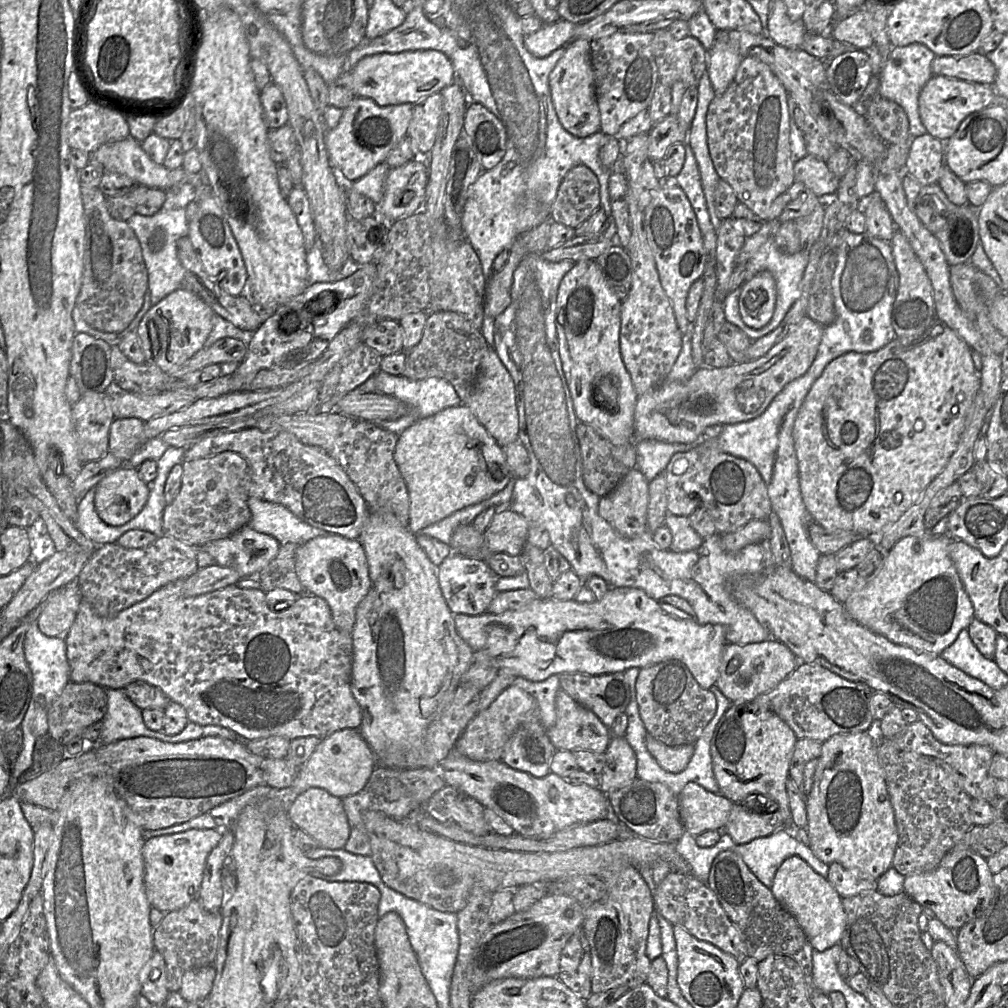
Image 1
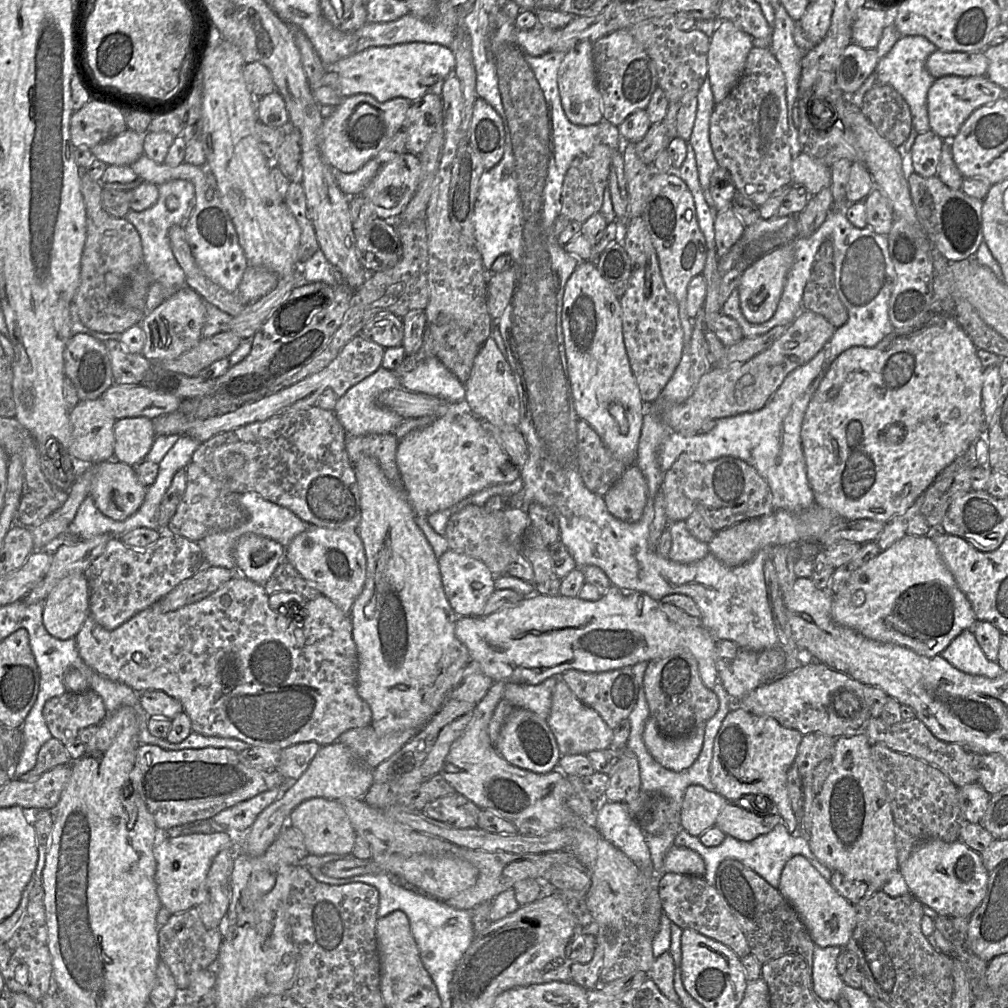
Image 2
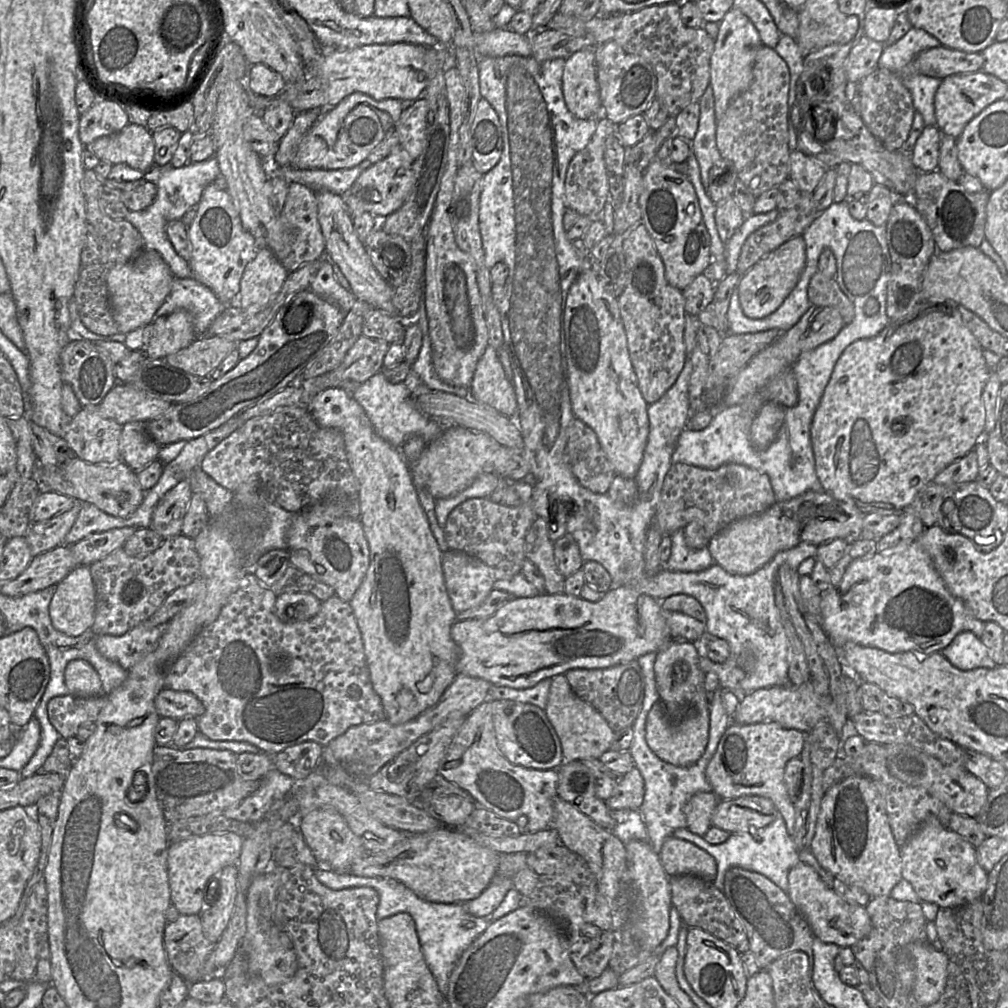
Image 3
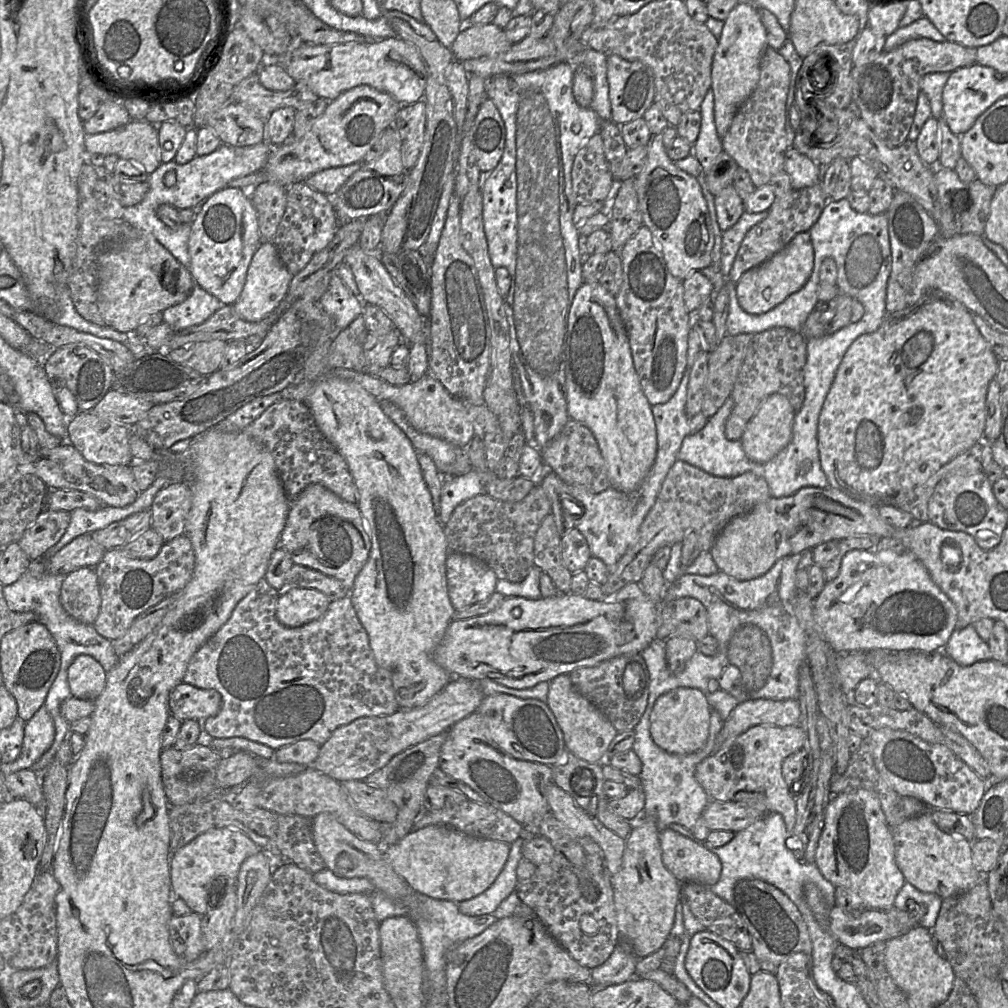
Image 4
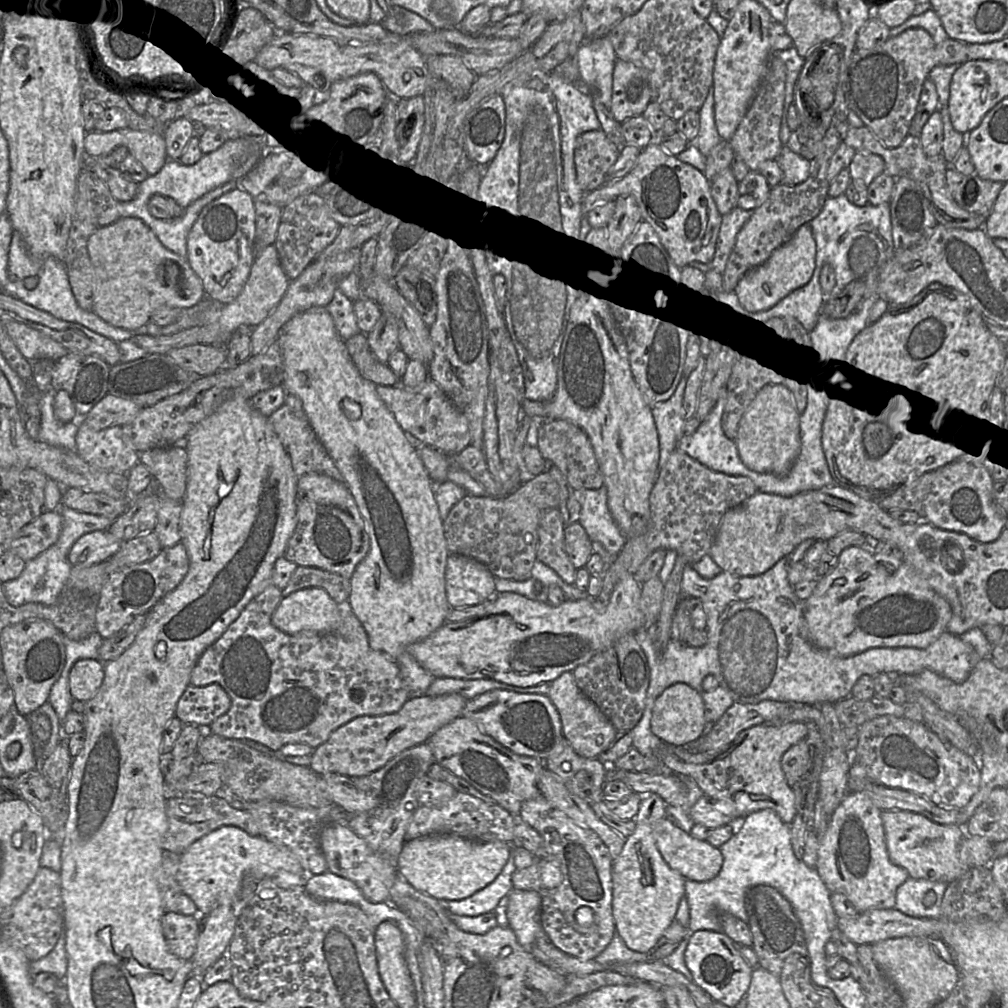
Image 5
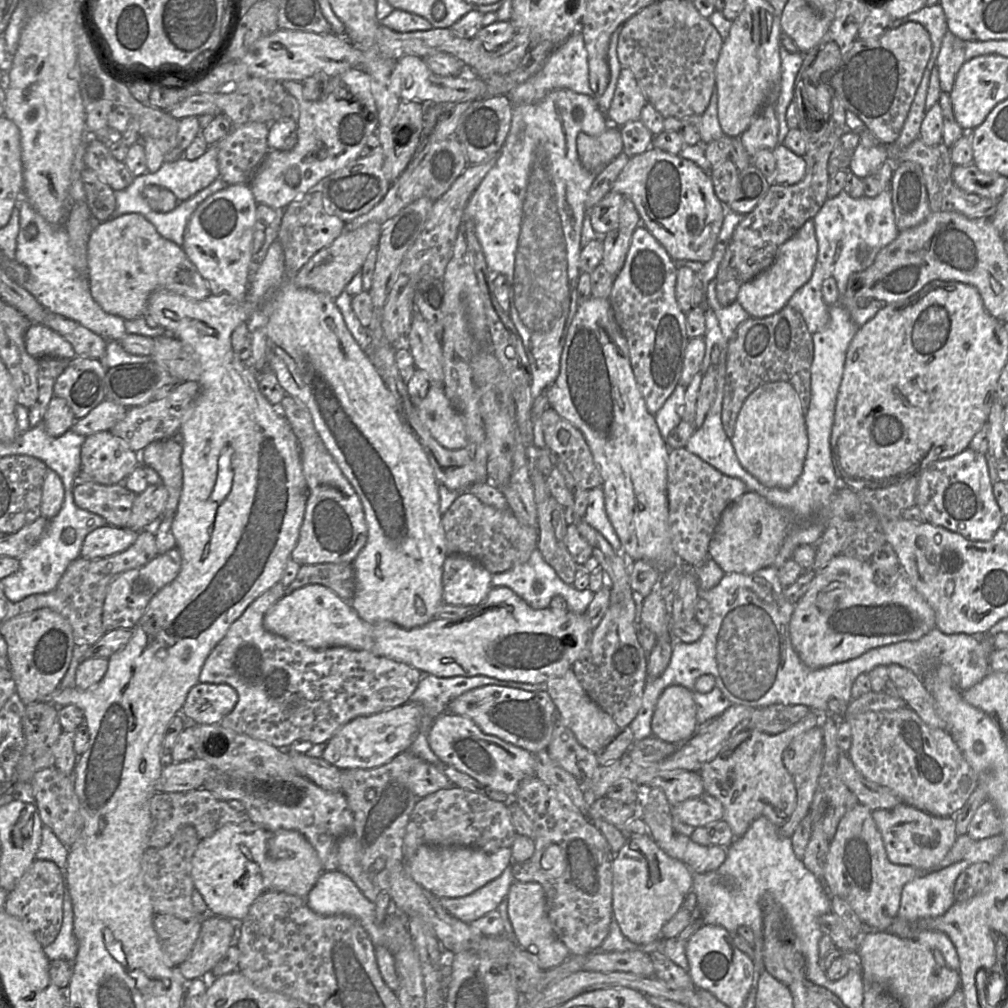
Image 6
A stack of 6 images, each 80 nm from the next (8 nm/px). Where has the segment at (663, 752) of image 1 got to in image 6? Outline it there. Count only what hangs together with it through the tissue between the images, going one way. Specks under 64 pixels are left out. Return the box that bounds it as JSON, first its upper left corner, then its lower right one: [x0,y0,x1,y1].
[652,685,698,746]

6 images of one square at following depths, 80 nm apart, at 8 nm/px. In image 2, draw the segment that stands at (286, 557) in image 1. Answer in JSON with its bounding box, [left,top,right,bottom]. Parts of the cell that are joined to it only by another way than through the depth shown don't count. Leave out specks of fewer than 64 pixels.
[263,559,322,600]

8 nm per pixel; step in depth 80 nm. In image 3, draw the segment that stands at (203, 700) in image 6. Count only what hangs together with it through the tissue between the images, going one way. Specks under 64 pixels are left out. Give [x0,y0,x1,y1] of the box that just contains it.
[154,690,205,721]

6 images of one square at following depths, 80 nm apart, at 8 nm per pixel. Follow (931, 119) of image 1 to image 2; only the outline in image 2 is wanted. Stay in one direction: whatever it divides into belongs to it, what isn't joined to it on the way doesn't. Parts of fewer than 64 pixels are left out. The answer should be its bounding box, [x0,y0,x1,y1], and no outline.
[927,76,1005,141]

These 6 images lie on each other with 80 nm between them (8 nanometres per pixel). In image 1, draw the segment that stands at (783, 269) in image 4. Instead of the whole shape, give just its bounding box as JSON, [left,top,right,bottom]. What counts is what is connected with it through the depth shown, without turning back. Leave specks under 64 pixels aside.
[738,271,776,329]

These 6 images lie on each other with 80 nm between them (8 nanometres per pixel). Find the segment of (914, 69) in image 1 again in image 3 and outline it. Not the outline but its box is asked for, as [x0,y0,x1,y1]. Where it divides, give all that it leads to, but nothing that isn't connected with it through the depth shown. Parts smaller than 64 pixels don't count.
[878,29,942,126]

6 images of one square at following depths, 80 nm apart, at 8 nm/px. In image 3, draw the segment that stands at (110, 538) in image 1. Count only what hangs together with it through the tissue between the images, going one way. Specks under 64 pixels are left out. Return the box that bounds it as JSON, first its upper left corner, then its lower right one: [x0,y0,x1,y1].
[60,503,133,546]

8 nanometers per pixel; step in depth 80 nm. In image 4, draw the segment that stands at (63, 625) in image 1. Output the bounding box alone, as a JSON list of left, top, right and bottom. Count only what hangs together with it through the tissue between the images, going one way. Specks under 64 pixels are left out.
[60,567,100,625]

